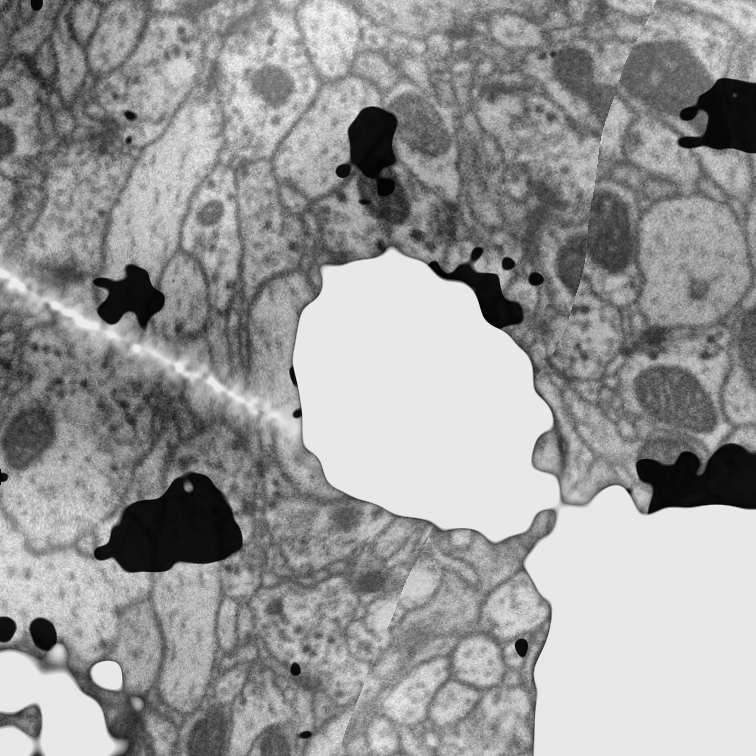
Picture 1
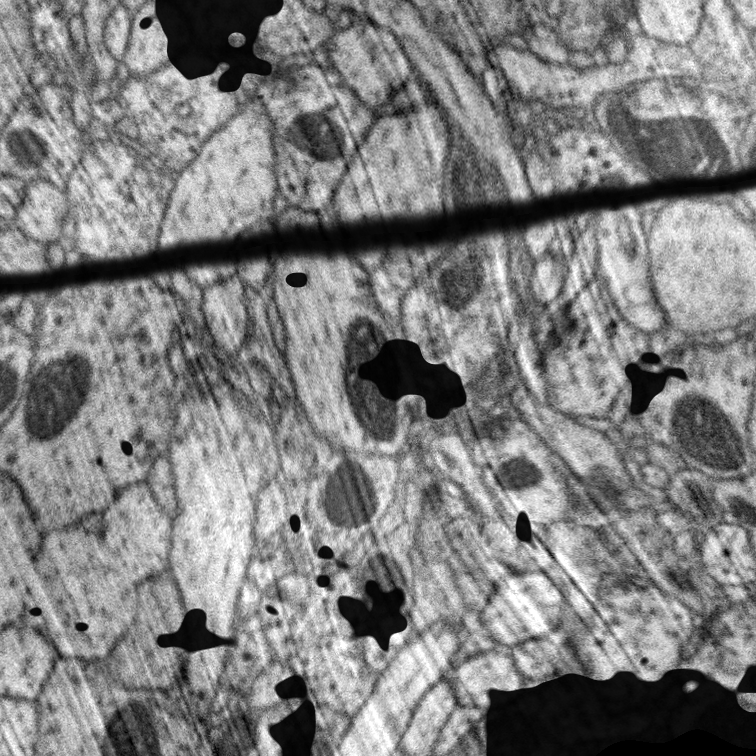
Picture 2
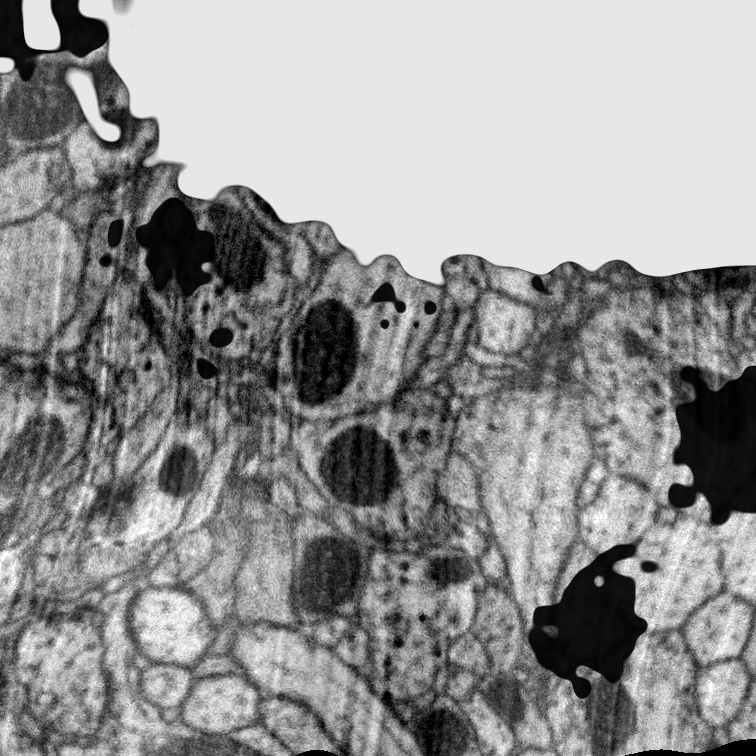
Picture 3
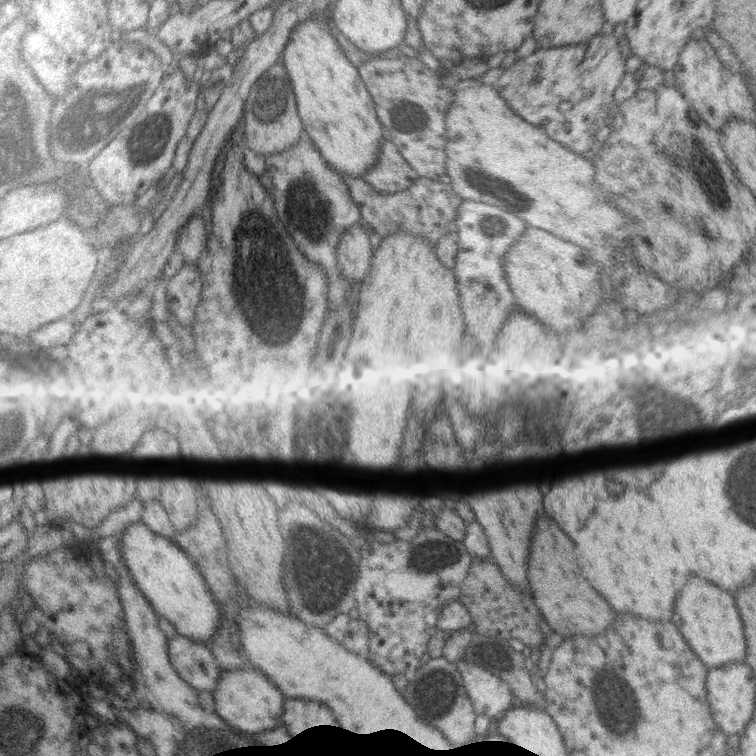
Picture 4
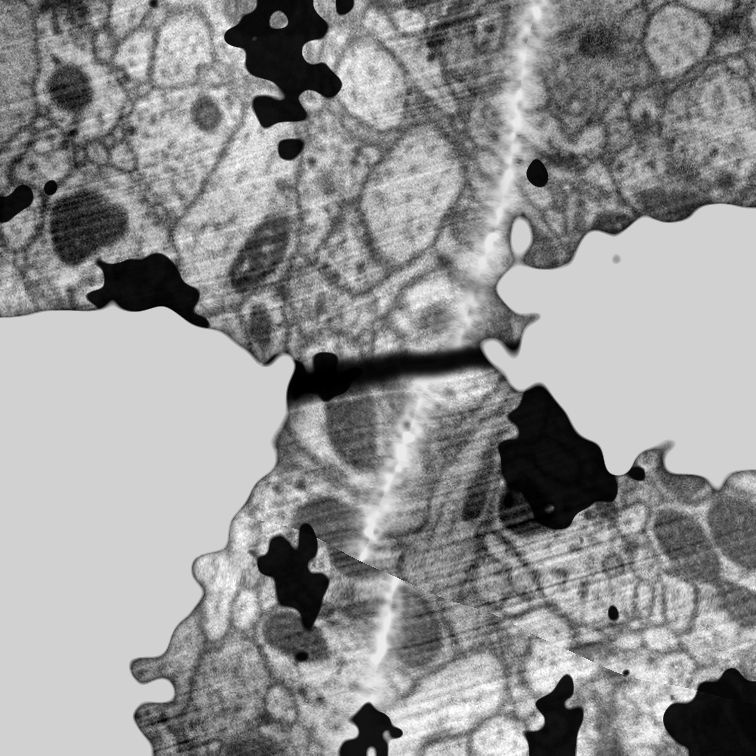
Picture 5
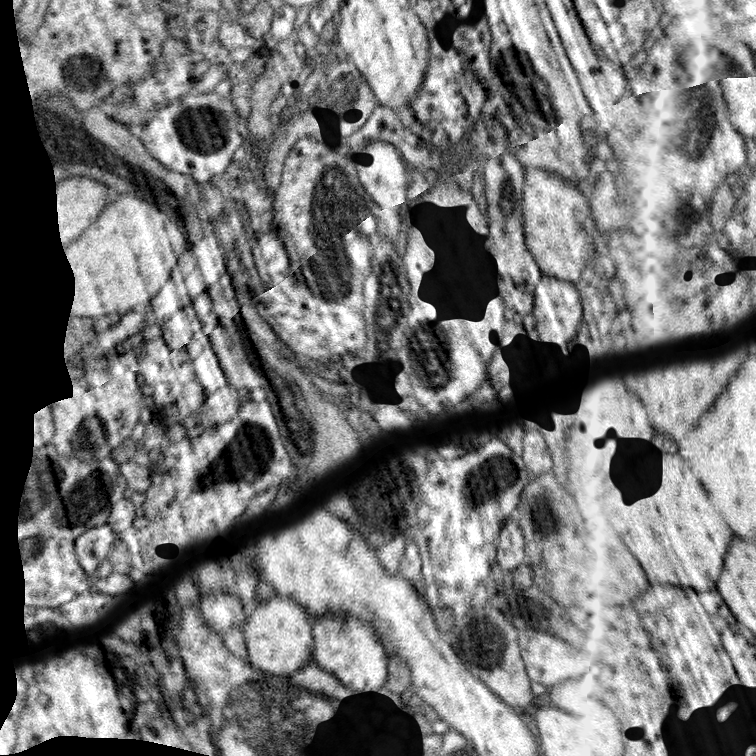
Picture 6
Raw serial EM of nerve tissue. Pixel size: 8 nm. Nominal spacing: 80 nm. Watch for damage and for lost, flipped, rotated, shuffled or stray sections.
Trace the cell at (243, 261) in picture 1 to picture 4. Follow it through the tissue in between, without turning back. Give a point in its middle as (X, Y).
(420, 211)

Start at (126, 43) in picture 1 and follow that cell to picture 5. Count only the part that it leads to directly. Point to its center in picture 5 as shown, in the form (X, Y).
(183, 44)

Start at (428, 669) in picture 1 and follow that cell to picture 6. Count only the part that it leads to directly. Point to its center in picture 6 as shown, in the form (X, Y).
(348, 650)

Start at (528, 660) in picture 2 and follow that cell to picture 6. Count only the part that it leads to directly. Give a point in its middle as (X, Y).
(218, 612)

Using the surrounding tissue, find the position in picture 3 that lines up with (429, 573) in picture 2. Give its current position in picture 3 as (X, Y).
(275, 571)

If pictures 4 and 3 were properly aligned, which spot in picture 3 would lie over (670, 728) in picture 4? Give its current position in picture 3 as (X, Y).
(658, 723)

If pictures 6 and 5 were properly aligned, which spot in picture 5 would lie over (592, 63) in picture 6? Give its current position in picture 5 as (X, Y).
(205, 220)

